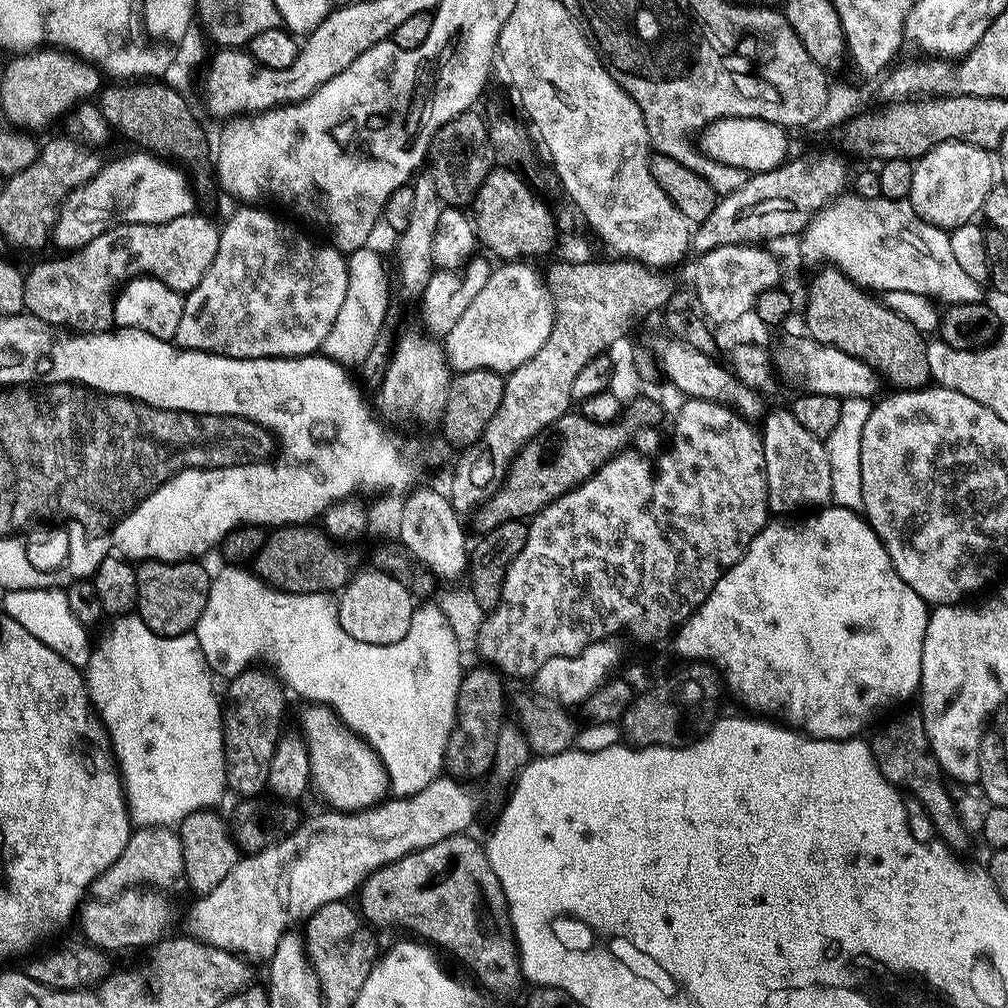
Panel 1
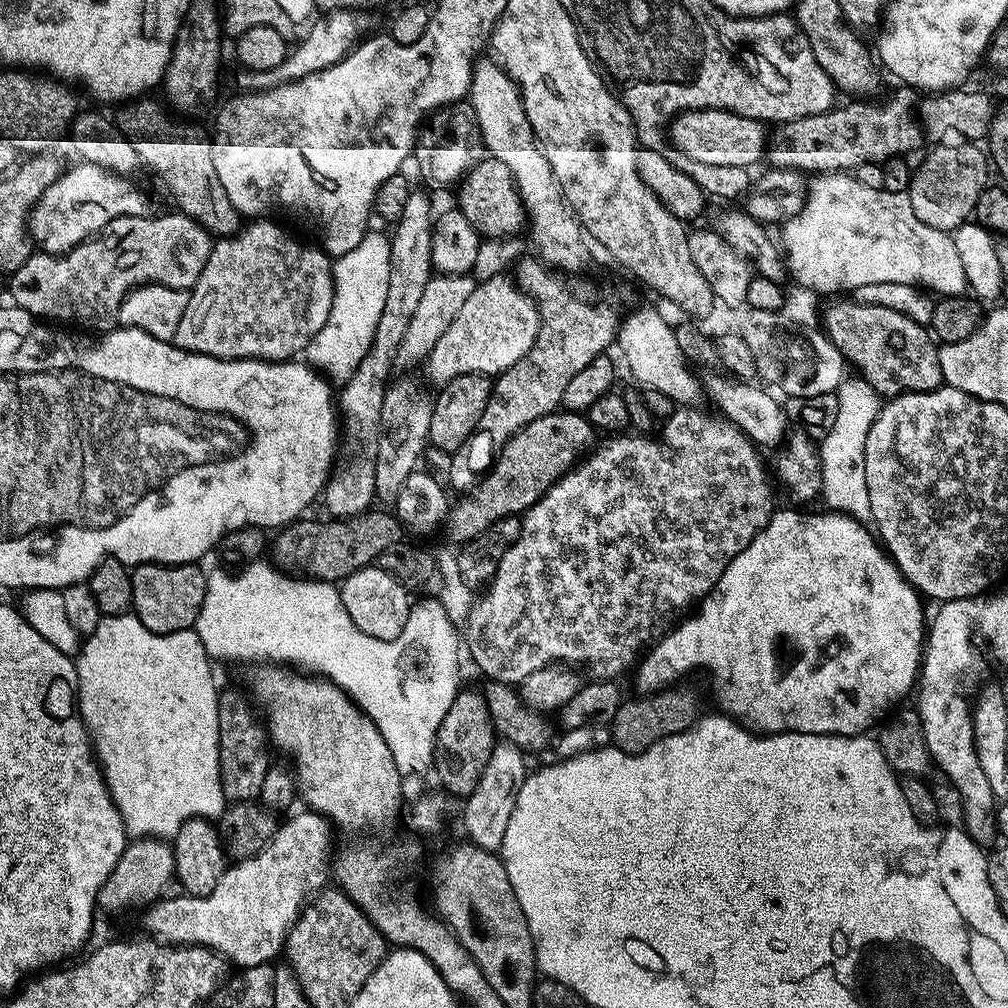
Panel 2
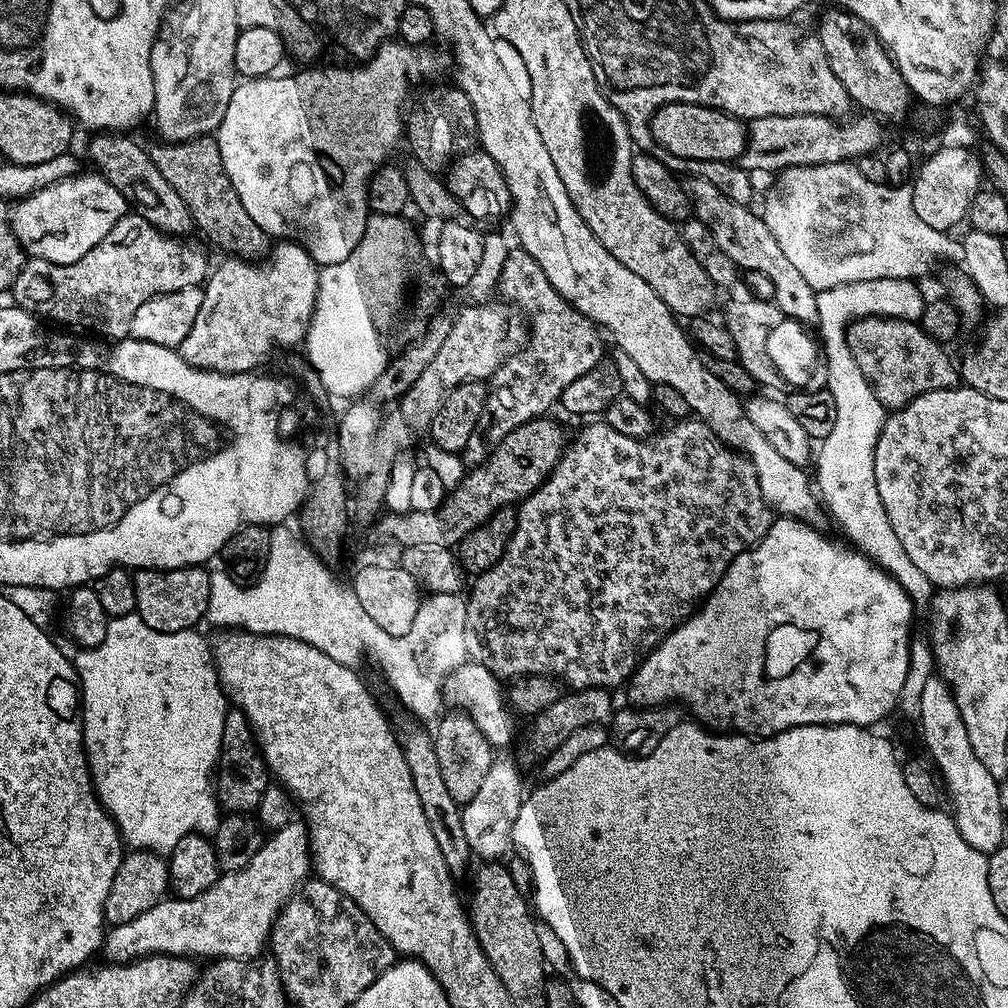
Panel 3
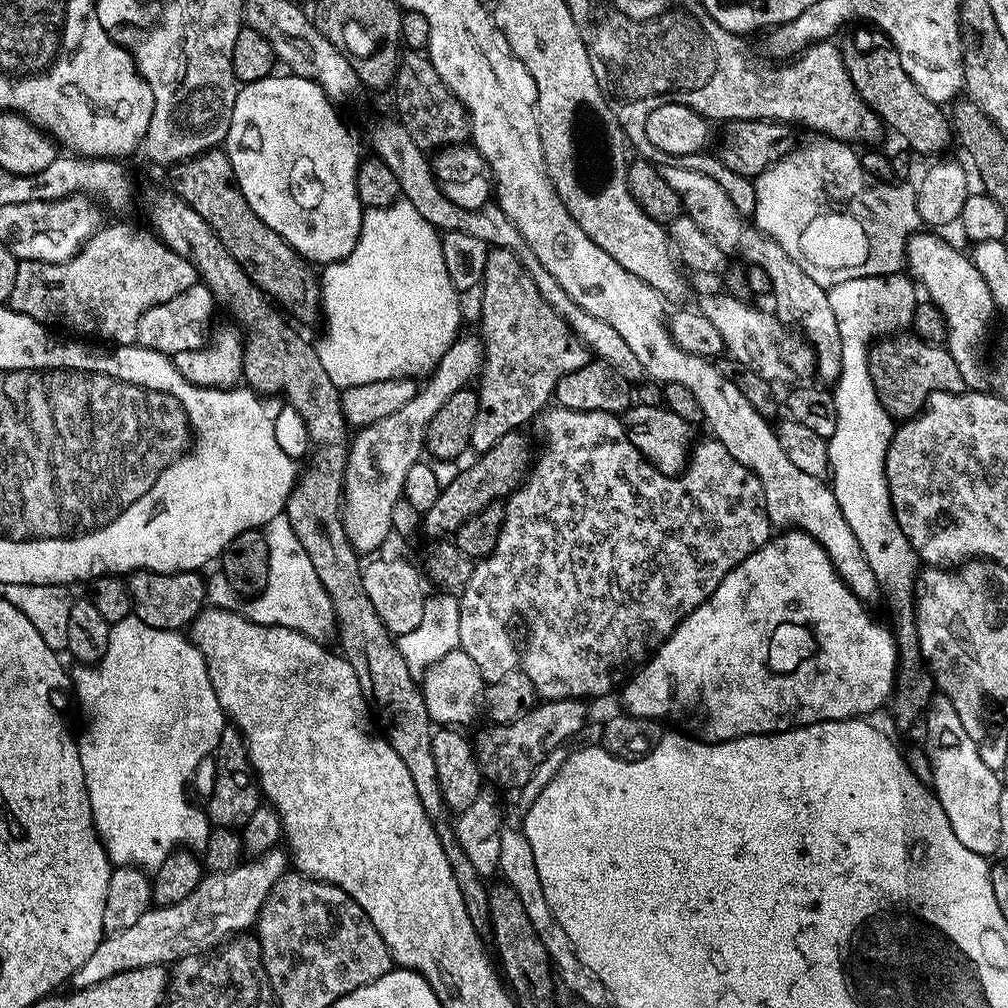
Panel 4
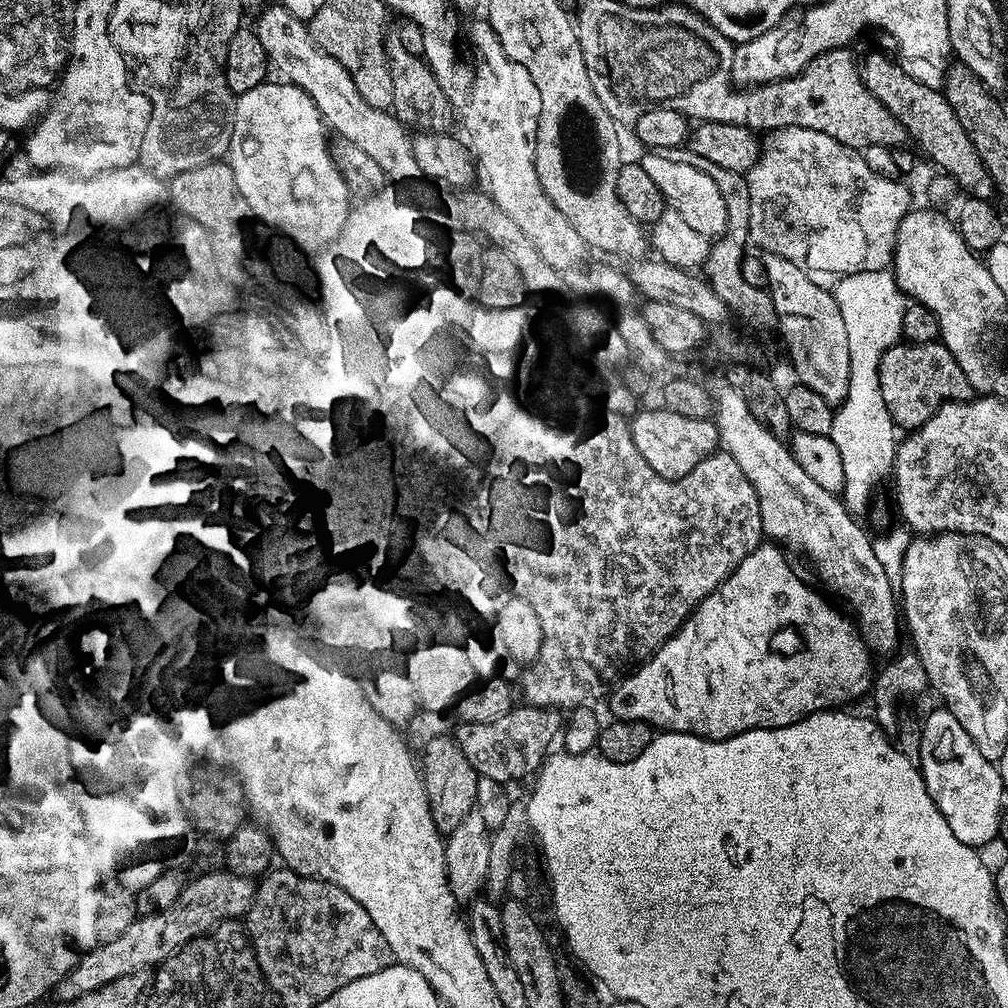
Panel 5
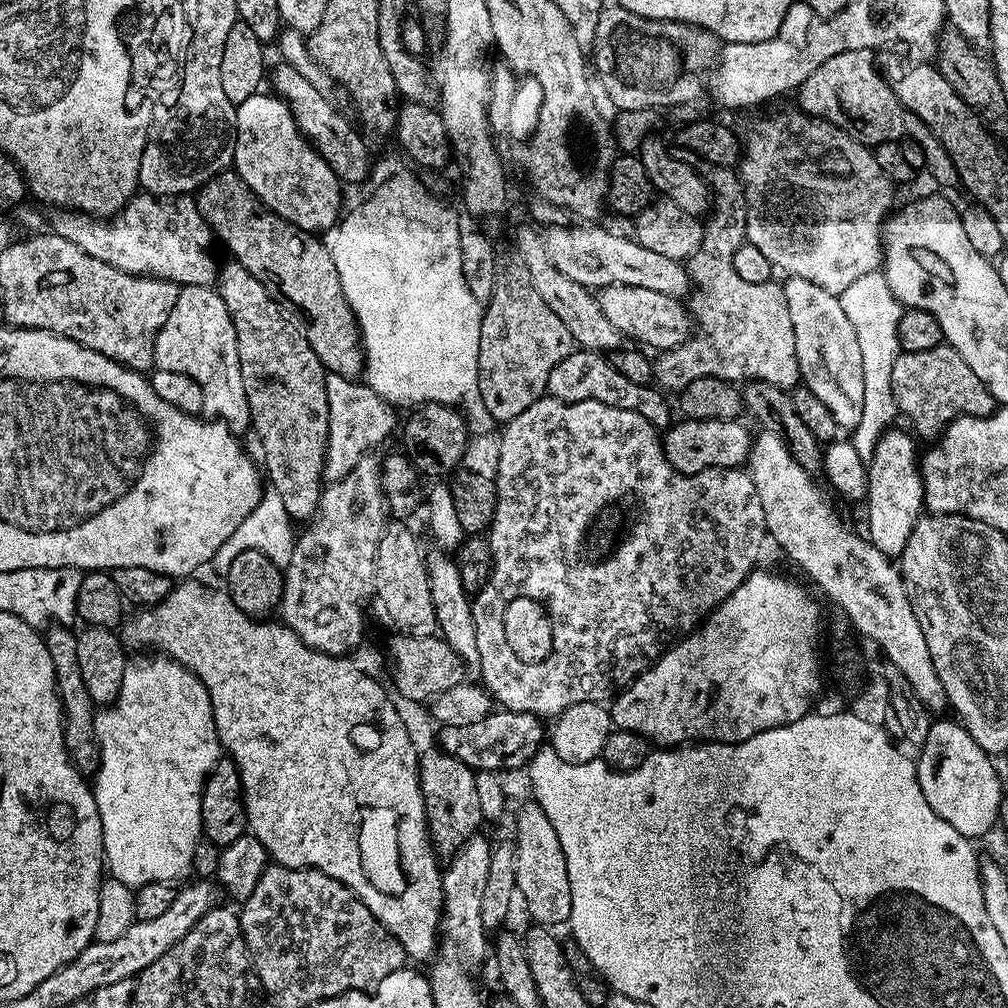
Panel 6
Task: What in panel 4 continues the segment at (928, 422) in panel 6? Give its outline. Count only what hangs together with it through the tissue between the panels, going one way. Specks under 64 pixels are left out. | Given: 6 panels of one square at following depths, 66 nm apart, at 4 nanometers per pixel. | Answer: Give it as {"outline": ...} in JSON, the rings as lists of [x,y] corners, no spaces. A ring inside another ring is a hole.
{"outline":[[[900,332],[883,337],[869,347],[868,369],[872,381],[876,378],[876,372],[880,372],[880,356],[888,356],[888,352],[892,352],[893,380],[892,408],[889,408],[887,412],[894,420],[914,418],[932,393],[967,391],[962,374],[948,350],[943,345],[924,343],[912,332]],[[912,360],[916,360],[916,364],[912,364]],[[908,368],[916,368],[916,376],[912,376],[912,380],[904,380],[904,376],[908,376]]]}

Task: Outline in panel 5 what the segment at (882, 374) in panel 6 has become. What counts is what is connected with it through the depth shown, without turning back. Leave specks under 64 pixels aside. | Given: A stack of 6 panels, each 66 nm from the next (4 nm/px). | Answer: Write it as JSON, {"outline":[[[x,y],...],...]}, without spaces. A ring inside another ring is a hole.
{"outline":[[[866,270],[843,276],[835,286],[834,295],[850,342],[850,390],[835,411],[831,438],[842,454],[845,471],[842,499],[849,512],[861,514],[869,511],[873,503],[872,491],[883,482],[887,472],[889,475],[896,459],[898,428],[892,423],[882,398],[880,359],[901,339],[906,295],[888,270]]]}

